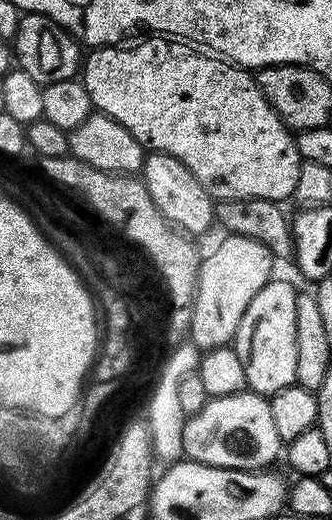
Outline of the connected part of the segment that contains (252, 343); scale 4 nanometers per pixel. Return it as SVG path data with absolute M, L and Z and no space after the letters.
M280 276L259 288L255 300L247 304L243 320L231 343L243 364L245 385L252 393L272 396L294 385L295 376L295 300L299 290Z

